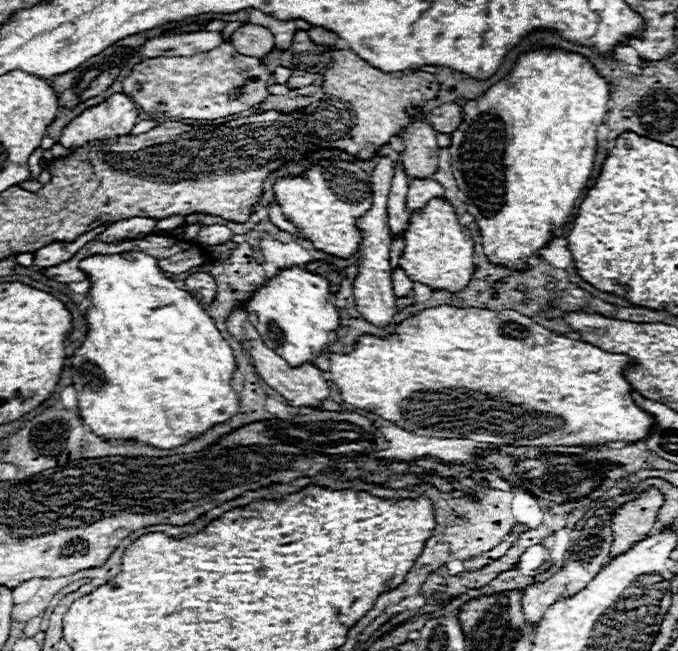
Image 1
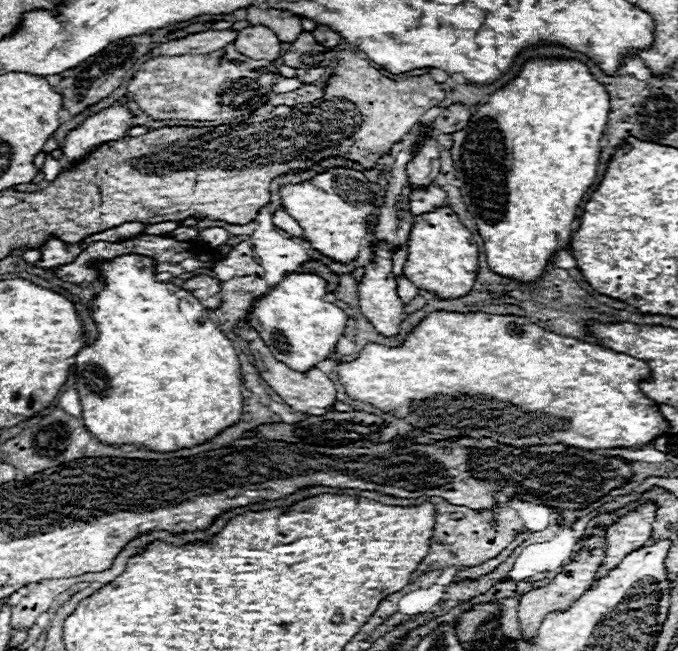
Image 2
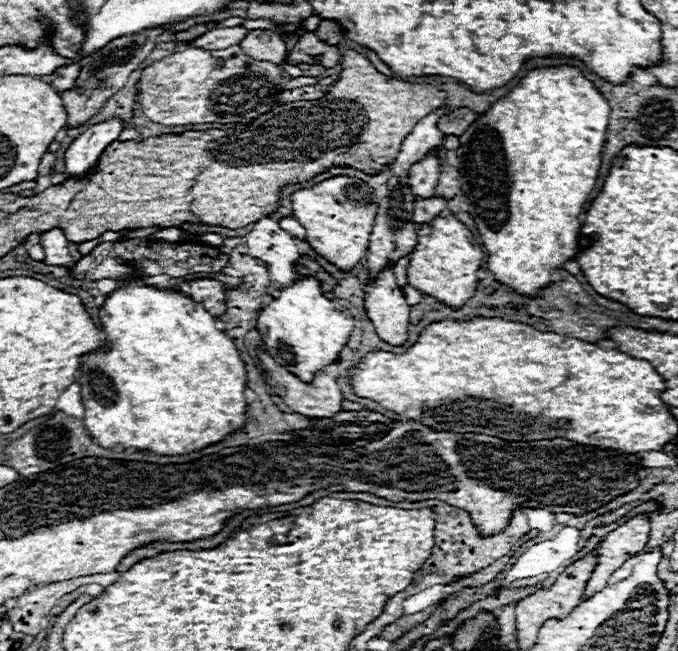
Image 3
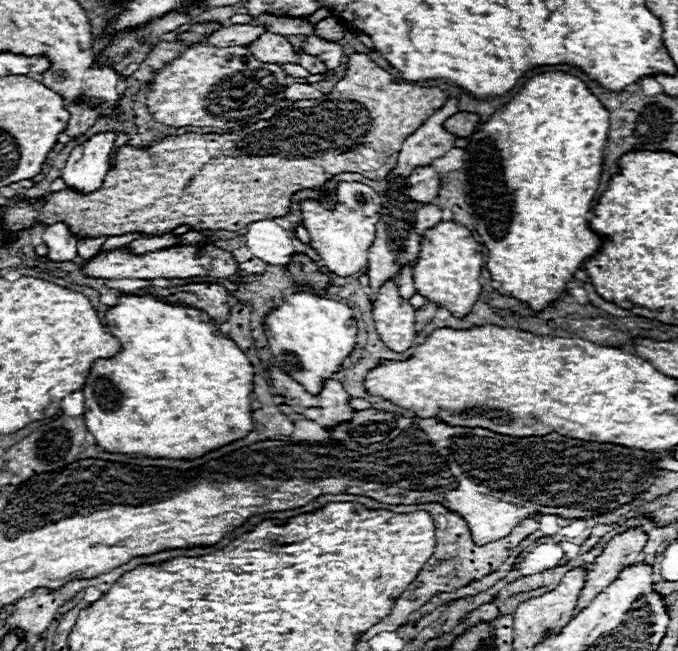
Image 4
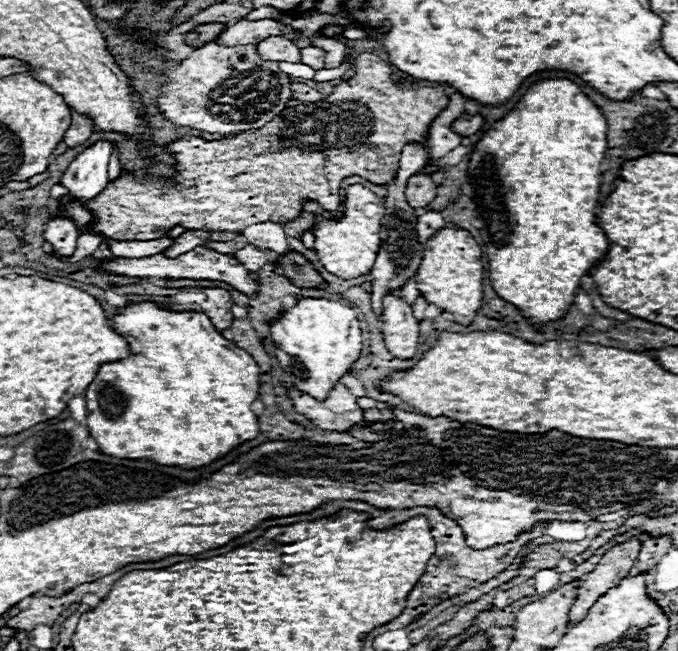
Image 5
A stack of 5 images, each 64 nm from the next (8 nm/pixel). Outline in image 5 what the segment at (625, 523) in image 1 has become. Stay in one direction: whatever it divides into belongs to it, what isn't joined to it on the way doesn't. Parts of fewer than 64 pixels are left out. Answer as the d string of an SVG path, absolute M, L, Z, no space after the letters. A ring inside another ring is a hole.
M628 538L626 542L616 544L602 556L602 560L596 564L596 568L584 576L584 580L578 588L574 606L570 610L570 624L580 622L588 614L592 604L608 588L614 588L624 576L628 576L630 568L638 560L640 546L642 546L640 538Z

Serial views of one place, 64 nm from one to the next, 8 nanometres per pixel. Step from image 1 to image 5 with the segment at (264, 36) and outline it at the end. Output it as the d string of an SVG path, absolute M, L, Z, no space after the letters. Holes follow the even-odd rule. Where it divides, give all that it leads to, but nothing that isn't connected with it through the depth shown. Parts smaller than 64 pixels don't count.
M268 36L256 44L256 52L262 60L276 62L300 62L300 48L284 36Z

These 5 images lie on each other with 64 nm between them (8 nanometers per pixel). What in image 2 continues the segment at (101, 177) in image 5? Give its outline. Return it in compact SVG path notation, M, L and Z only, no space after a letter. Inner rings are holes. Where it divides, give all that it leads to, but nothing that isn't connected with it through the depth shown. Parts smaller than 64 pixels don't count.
M114 102L110 108L104 108L96 114L86 116L74 130L70 130L64 138L62 150L68 162L80 160L92 146L120 140L126 136L130 128L134 128L132 122L134 114L128 104Z

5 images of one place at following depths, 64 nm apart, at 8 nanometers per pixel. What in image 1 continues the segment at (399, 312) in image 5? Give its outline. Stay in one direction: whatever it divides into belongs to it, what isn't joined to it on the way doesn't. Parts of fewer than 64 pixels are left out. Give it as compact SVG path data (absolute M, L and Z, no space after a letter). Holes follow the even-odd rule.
M382 156L374 168L374 172L370 174L370 184L372 184L372 210L368 210L364 216L360 216L360 220L356 222L362 234L362 242L360 242L360 250L358 254L364 256L362 260L358 260L358 276L352 282L352 290L354 290L354 300L356 300L356 310L362 314L364 320L378 324L378 326L386 326L390 324L392 316L396 314L396 296L392 290L392 266L390 266L390 228L388 228L388 212L386 212L386 202L388 202L388 192L390 192L390 182L394 178L394 170L396 170L396 162L388 156Z

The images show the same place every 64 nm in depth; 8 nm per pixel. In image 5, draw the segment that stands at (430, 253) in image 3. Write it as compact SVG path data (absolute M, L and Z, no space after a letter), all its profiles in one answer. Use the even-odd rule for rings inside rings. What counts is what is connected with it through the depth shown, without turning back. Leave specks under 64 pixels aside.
M446 226L428 238L422 264L416 272L416 286L430 304L452 312L456 322L470 324L476 310L482 306L482 272L484 266L480 244L470 236L468 230Z

